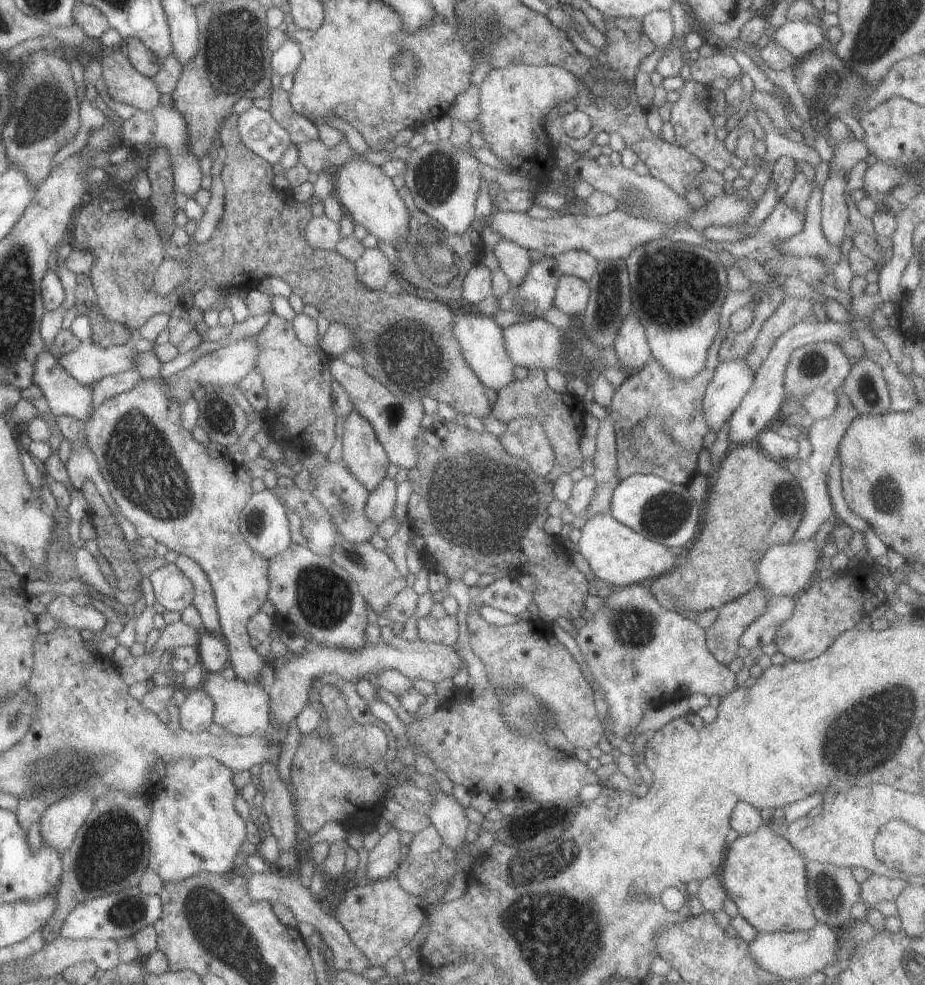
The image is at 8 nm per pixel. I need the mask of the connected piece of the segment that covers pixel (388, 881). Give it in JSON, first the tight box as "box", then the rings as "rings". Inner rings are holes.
{"box":[334,878,427,967],"rings":[[[383,878],[375,881],[351,882],[343,894],[337,908],[334,920],[345,930],[351,943],[363,952],[372,967],[383,967],[398,951],[407,945],[418,929],[424,925],[427,905],[422,902],[419,894],[404,891],[398,885],[398,878]]]}

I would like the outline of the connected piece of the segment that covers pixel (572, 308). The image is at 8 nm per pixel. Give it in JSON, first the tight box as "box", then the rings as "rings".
{"box":[552,275,589,316],"rings":[[[561,275],[552,297],[552,306],[563,315],[571,316],[583,310],[588,295],[589,288],[585,281],[572,275]]]}

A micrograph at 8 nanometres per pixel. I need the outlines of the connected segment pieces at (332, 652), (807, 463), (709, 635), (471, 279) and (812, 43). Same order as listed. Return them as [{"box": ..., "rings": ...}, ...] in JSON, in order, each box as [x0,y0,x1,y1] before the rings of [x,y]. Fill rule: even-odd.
[{"box":[265,634,463,743],"rings":[[[388,634],[387,637],[383,636],[383,638],[379,638],[378,642],[366,641],[361,647],[357,647],[356,649],[334,647],[333,645],[316,643],[306,639],[305,645],[299,653],[290,653],[280,661],[275,660],[273,665],[274,680],[269,688],[266,689],[267,695],[269,696],[270,722],[272,726],[268,729],[265,738],[271,741],[277,741],[278,743],[282,742],[283,738],[285,738],[289,722],[293,720],[293,718],[296,718],[308,704],[306,701],[310,694],[312,683],[325,673],[332,673],[339,676],[341,679],[357,682],[368,675],[376,676],[382,671],[393,670],[403,674],[403,676],[409,678],[411,681],[420,679],[430,681],[431,683],[437,683],[438,681],[453,677],[457,669],[463,665],[461,661],[459,654],[456,652],[456,646],[447,647],[446,645],[421,641],[420,639],[408,642],[403,640],[399,635],[392,634]]]},{"box":[782,389,859,544],"rings":[[[837,389],[834,394],[837,396],[837,406],[835,406],[833,412],[831,412],[827,418],[814,420],[810,426],[804,430],[809,446],[811,446],[811,454],[803,460],[789,458],[785,459],[782,463],[783,467],[789,471],[789,474],[795,478],[797,486],[801,488],[804,500],[803,516],[801,516],[801,522],[797,524],[795,534],[791,537],[791,544],[793,544],[793,542],[799,542],[799,540],[812,538],[813,534],[815,534],[815,530],[817,530],[831,514],[834,514],[831,500],[826,490],[827,473],[833,462],[833,458],[836,456],[837,445],[841,437],[845,434],[849,424],[859,416],[857,410],[855,410],[855,408],[851,406],[851,402],[847,400],[847,396],[841,394],[840,389]]]},{"box":[704,586,767,667],"rings":[[[755,586],[717,609],[715,621],[704,628],[704,641],[719,664],[727,667],[736,658],[739,636],[754,618],[765,612],[765,604],[767,594]]]},{"box":[460,263,491,308],"rings":[[[475,263],[461,282],[460,305],[472,308],[488,295],[491,295],[490,271],[481,263]]]},{"box":[773,20,827,60],"rings":[[[785,20],[773,27],[773,40],[777,46],[785,48],[796,60],[809,54],[817,47],[827,45],[826,36],[821,34],[817,23]]]}]

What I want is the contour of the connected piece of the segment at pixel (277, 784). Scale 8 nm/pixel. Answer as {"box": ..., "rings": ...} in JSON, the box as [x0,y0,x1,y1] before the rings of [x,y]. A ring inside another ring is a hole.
{"box":[258,762,298,852],"rings":[[[263,762],[259,765],[258,778],[263,792],[262,813],[267,817],[269,833],[275,838],[278,852],[298,850],[296,827],[293,816],[294,808],[291,794],[278,777],[275,769],[277,762]]]}

